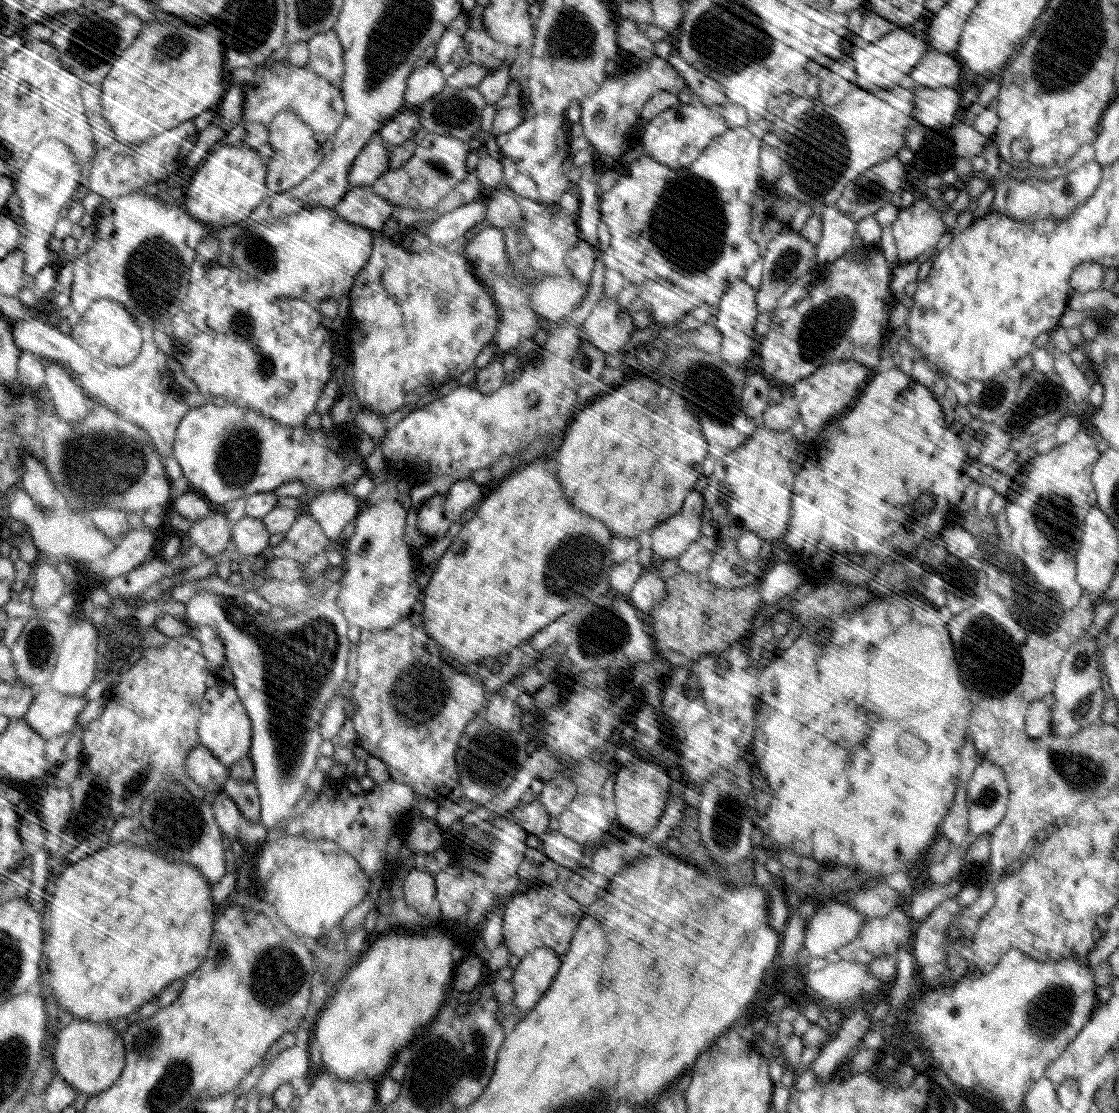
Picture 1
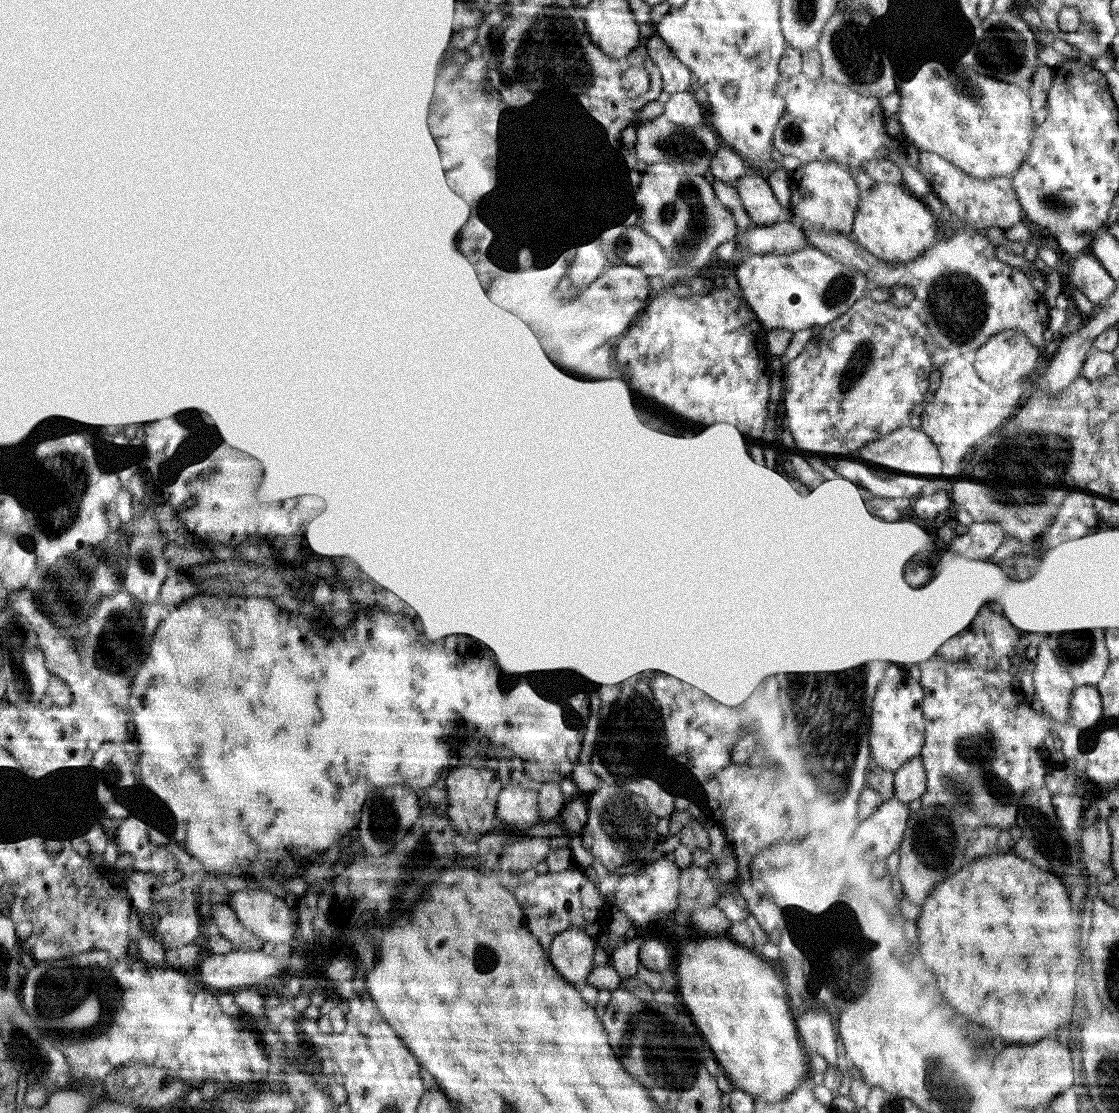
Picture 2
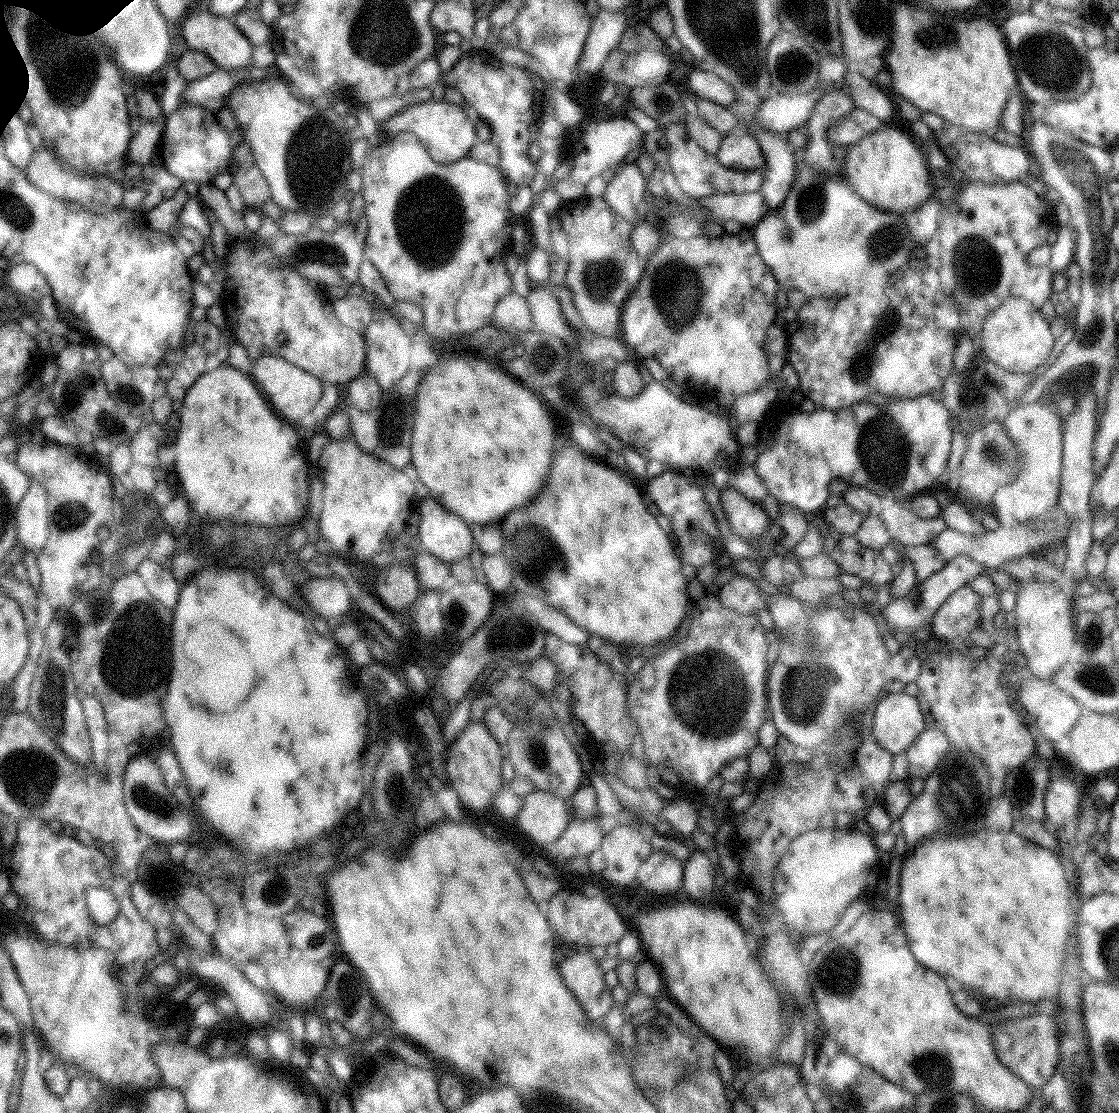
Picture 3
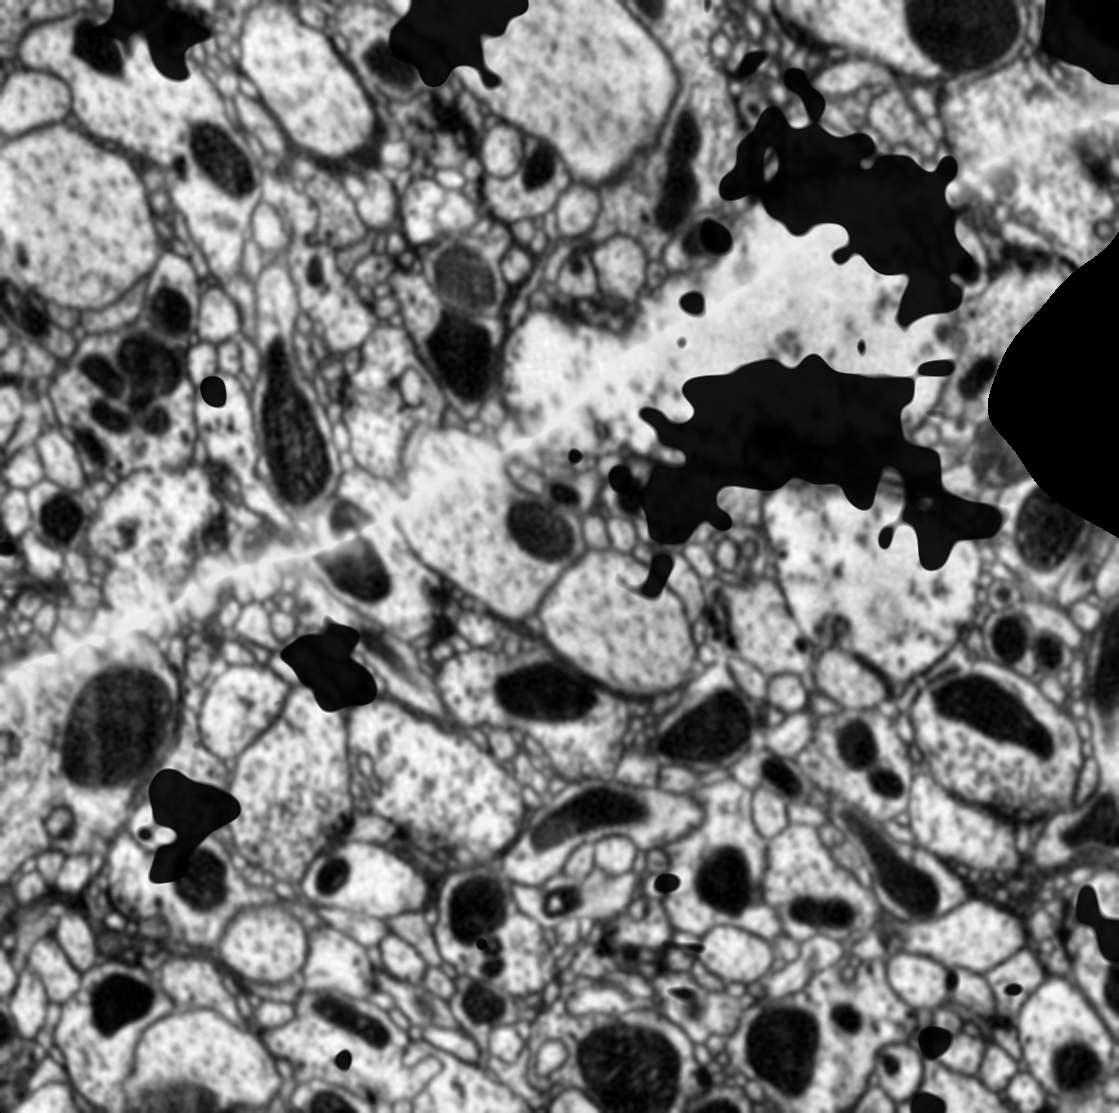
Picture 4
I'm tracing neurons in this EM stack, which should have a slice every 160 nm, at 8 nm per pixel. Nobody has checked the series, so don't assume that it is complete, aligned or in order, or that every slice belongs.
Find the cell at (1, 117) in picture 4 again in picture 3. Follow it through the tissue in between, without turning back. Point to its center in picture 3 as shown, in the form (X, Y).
(1027, 1048)

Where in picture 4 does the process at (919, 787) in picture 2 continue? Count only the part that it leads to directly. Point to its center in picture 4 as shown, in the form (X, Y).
(203, 357)

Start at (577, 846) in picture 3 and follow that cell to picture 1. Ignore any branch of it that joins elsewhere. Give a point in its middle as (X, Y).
(560, 849)

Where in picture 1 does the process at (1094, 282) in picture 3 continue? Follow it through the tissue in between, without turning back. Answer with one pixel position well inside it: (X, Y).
(50, 180)

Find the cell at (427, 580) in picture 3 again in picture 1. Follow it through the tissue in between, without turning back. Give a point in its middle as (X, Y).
(697, 559)

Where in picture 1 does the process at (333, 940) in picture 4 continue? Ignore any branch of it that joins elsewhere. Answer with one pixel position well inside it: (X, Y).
(295, 158)

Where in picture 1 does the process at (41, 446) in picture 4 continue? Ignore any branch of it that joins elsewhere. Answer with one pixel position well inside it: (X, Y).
(75, 670)

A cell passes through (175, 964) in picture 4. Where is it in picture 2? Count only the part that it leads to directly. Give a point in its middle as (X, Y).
(981, 205)

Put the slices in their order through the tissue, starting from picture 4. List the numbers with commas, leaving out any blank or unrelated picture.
4, 2, 1, 3

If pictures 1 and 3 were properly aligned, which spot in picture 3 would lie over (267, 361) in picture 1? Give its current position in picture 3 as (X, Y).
(851, 361)

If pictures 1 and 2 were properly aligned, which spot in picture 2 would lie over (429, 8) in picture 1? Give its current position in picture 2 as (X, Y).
(691, 29)

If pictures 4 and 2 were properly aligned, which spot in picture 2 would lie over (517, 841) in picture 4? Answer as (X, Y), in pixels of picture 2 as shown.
(629, 319)

